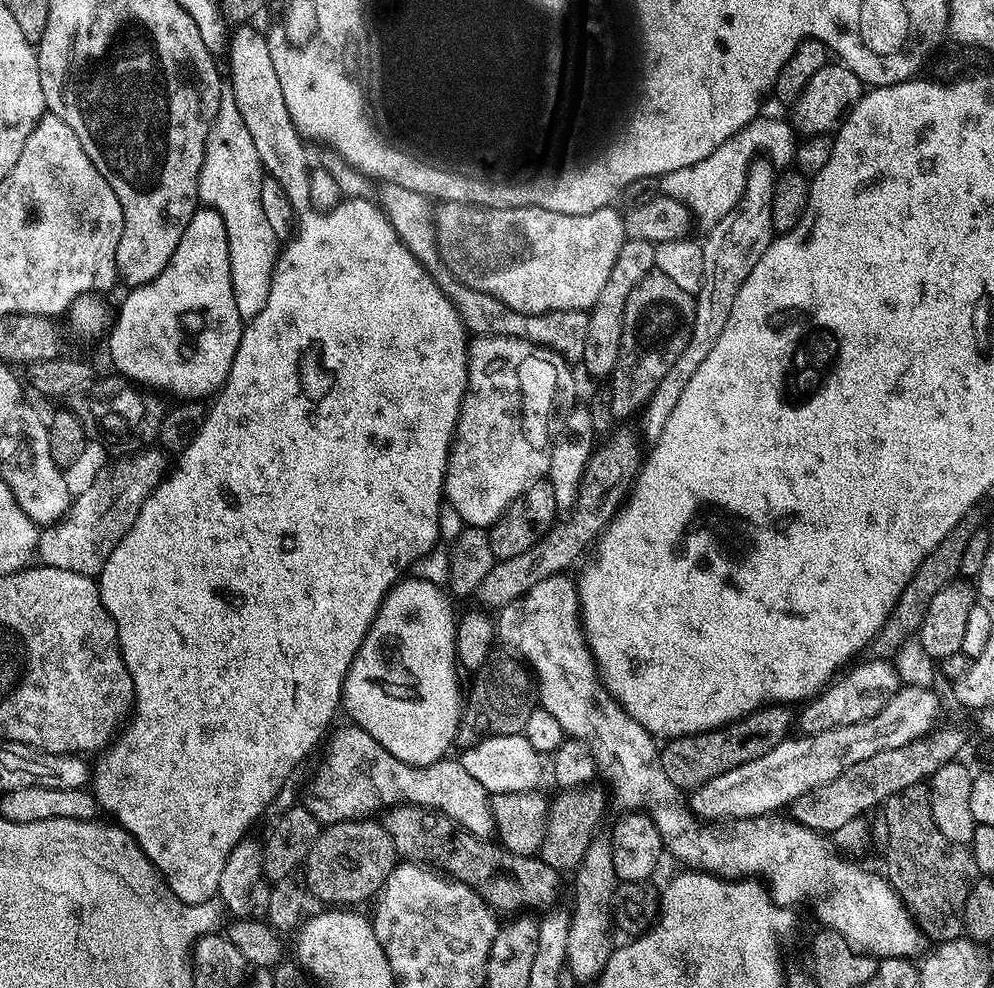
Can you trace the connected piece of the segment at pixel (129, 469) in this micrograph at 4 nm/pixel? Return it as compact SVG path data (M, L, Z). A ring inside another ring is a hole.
M156 446L142 448L139 452L124 454L116 459L98 470L87 491L74 497L63 520L57 520L41 531L38 545L41 565L99 577L106 566L106 558L110 558L114 546L118 546L130 526L134 526L138 510L142 510L146 498L164 481L170 468L169 457Z

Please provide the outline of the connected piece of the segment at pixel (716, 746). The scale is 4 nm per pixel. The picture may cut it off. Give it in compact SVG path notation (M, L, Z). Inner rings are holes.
M784 702L765 704L763 708L746 714L740 720L725 724L723 728L711 728L709 732L699 732L689 736L674 736L668 744L659 749L660 765L666 770L666 778L674 782L681 790L701 788L710 778L718 778L718 774L726 774L726 770L734 770L734 766L742 766L742 762L754 762L754 758L762 758L774 746L778 746L789 735L788 727L793 727L794 712Z

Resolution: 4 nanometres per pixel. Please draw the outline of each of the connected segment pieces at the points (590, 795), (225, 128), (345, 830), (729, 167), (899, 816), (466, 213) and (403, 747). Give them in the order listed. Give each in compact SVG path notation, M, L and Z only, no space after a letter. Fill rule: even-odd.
M599 783L579 784L577 788L566 788L555 793L548 810L548 829L538 856L546 866L555 868L557 873L571 873L579 868L586 858L586 850L594 847L592 839L604 820L604 811L610 808L610 796Z
M221 91L218 114L208 132L204 151L199 199L218 210L218 214L222 214L222 222L226 222L234 302L238 306L240 319L245 322L262 314L266 298L270 298L272 268L276 265L278 255L278 237L274 230L270 230L266 214L262 214L260 186L265 174L258 158L258 150L250 139L250 130L246 130L246 122L242 122L242 114L238 114L238 106L231 91Z
M357 818L321 827L320 837L312 844L302 864L303 883L311 895L313 892L324 903L321 905L360 906L356 904L371 901L396 867L398 857L394 842L390 842L383 823L374 821Z
M757 118L752 120L741 132L734 134L726 142L722 142L722 146L718 146L718 150L714 150L714 154L706 154L706 158L702 158L702 162L694 162L694 166L682 166L682 170L670 170L664 176L659 177L659 191L663 195L682 202L682 206L691 209L695 219L699 223L701 220L704 226L714 225L722 218L726 218L726 214L730 214L730 210L734 210L734 206L738 206L738 202L746 190L748 171L754 164L752 159L759 152L765 152L773 160L773 162L771 161L773 165L784 164L780 166L788 166L793 163L798 143L798 133L795 127L787 119L784 119L785 121L764 119Z
M916 785L914 787L907 787L906 790L900 791L896 795L892 795L890 799L884 801L880 814L884 818L884 828L886 830L886 870L884 870L885 879L891 885L894 891L899 894L900 901L907 909L910 918L912 918L915 927L922 930L932 942L944 943L950 940L959 939L963 935L964 926L964 908L966 898L969 897L969 892L975 884L978 873L976 870L976 863L974 862L971 849L967 845L954 845L949 842L949 839L943 834L942 830L935 825L934 816L930 811L929 794L925 785Z
M444 202L435 209L436 241L440 247L446 266L456 275L457 280L474 290L482 290L482 294L490 294L498 298L510 310L518 310L522 314L546 314L558 310L590 310L594 302L598 302L598 294L602 294L602 286L606 286L606 278L610 278L610 270L614 270L614 262L618 262L618 254L625 242L624 216L615 212L615 207L599 208L594 214L558 214L545 208L525 206L522 208L482 208L471 204L453 204Z
M419 578L408 579L401 579L386 594L354 662L348 667L342 708L352 715L355 727L364 728L394 758L414 766L430 766L449 755L448 747L456 744L456 732L460 729L462 688L454 680L457 621L454 616L452 620L449 597L439 585Z

